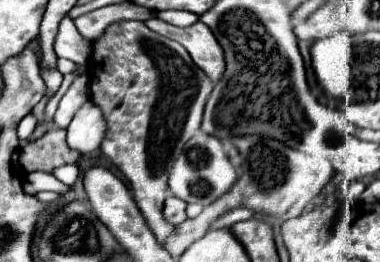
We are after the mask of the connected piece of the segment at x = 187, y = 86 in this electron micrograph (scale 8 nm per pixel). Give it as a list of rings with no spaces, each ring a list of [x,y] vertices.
[[[142,21],[112,23],[112,27],[108,27],[104,35],[100,35],[100,39],[96,39],[96,43],[92,45],[92,55],[94,55],[94,75],[90,83],[90,95],[92,95],[90,99],[102,109],[108,123],[106,139],[102,141],[100,151],[130,181],[138,209],[144,213],[156,239],[164,243],[164,239],[172,231],[172,225],[168,225],[162,217],[162,205],[168,197],[166,195],[168,173],[172,169],[172,163],[184,149],[186,141],[200,127],[202,109],[214,85],[204,75],[204,71],[196,67],[196,63],[190,59],[188,51],[180,43],[150,31]]]

